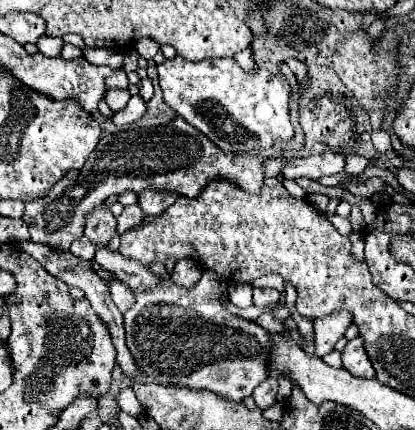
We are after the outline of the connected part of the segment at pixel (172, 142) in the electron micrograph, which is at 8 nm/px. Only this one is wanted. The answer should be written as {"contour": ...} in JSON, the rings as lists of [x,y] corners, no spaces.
{"contour":[[[182,117],[162,127],[118,131],[100,139],[78,179],[62,179],[44,199],[25,202],[22,219],[28,223],[32,241],[46,243],[56,249],[68,249],[72,241],[84,235],[84,215],[110,195],[120,195],[128,189],[140,193],[154,187],[164,191],[176,189],[184,197],[194,197],[208,181],[218,177],[232,179],[246,191],[256,193],[264,181],[260,167],[262,161],[264,159],[250,155],[226,157],[204,133],[186,123]]]}

